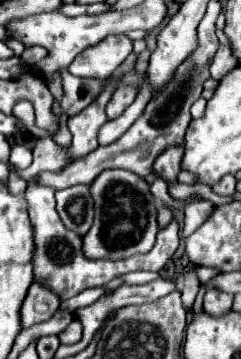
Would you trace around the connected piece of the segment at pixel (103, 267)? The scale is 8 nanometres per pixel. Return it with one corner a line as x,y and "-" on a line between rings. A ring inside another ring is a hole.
39,183
29,185
25,199
29,203
29,221
33,225
33,279
37,279
43,287
53,291
61,301
71,299
79,295
85,289
91,287
103,287
111,279
131,273
131,271
161,271
163,265
173,257
173,253
179,247
179,225
173,219
165,229
157,233
155,247
145,255
131,255
127,259
109,261
109,259
89,259
83,255
83,237
75,231
69,231
63,221
59,219
59,213
55,209
55,191
49,187
41,187

